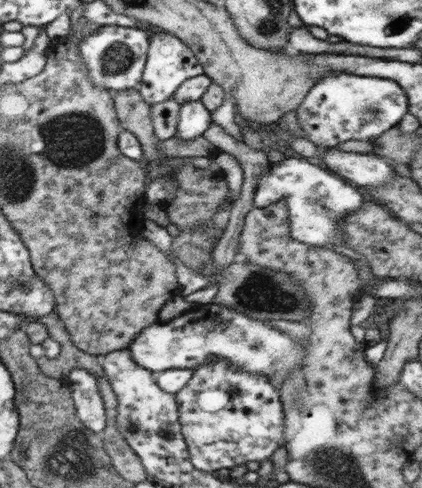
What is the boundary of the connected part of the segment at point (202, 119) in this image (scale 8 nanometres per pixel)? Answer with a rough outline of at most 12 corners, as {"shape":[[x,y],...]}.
{"shape":[[200,100],[180,105],[179,140],[205,136],[211,112]]}

